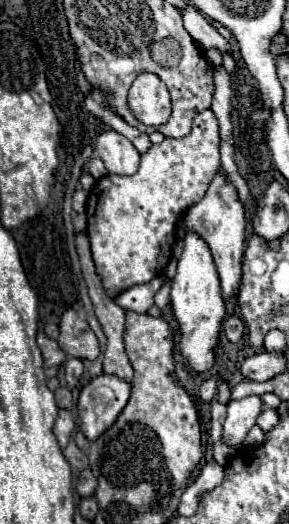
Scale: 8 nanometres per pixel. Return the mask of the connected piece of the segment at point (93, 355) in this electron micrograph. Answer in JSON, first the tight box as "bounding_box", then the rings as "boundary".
{"bounding_box":[58,310,100,360],"boundary":[[[66,310],[62,314],[58,344],[68,356],[80,360],[96,360],[100,354],[94,332],[90,330],[88,322],[82,320],[74,310]]]}

